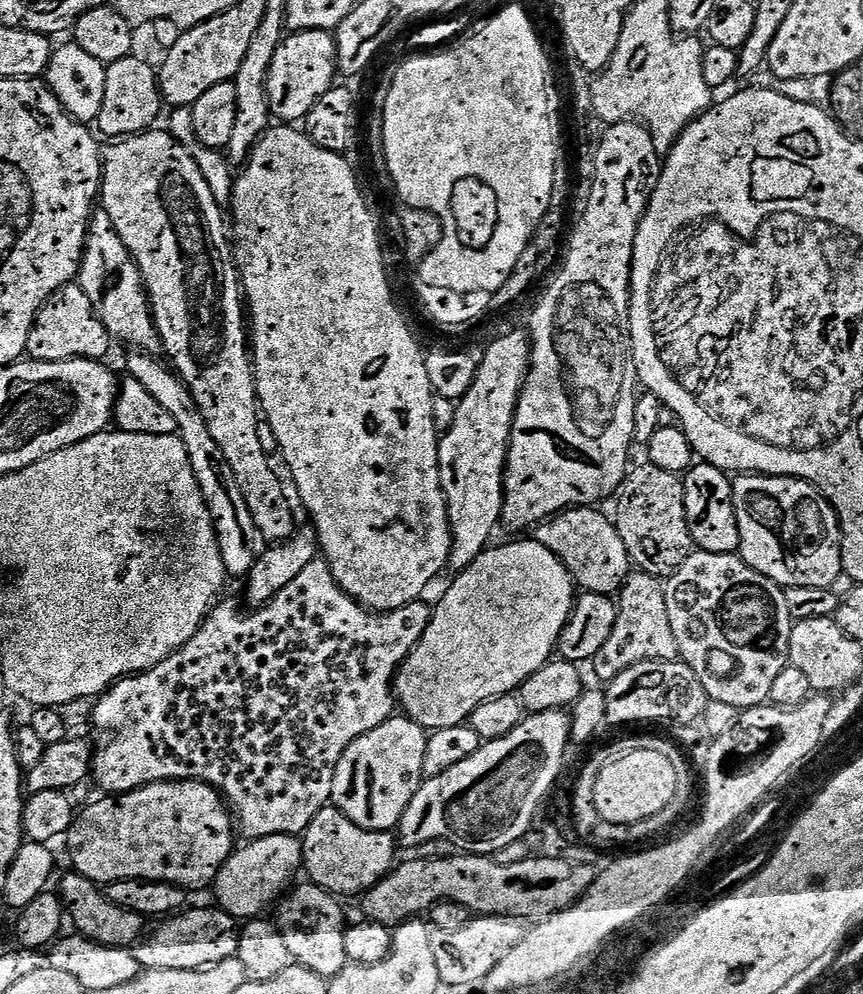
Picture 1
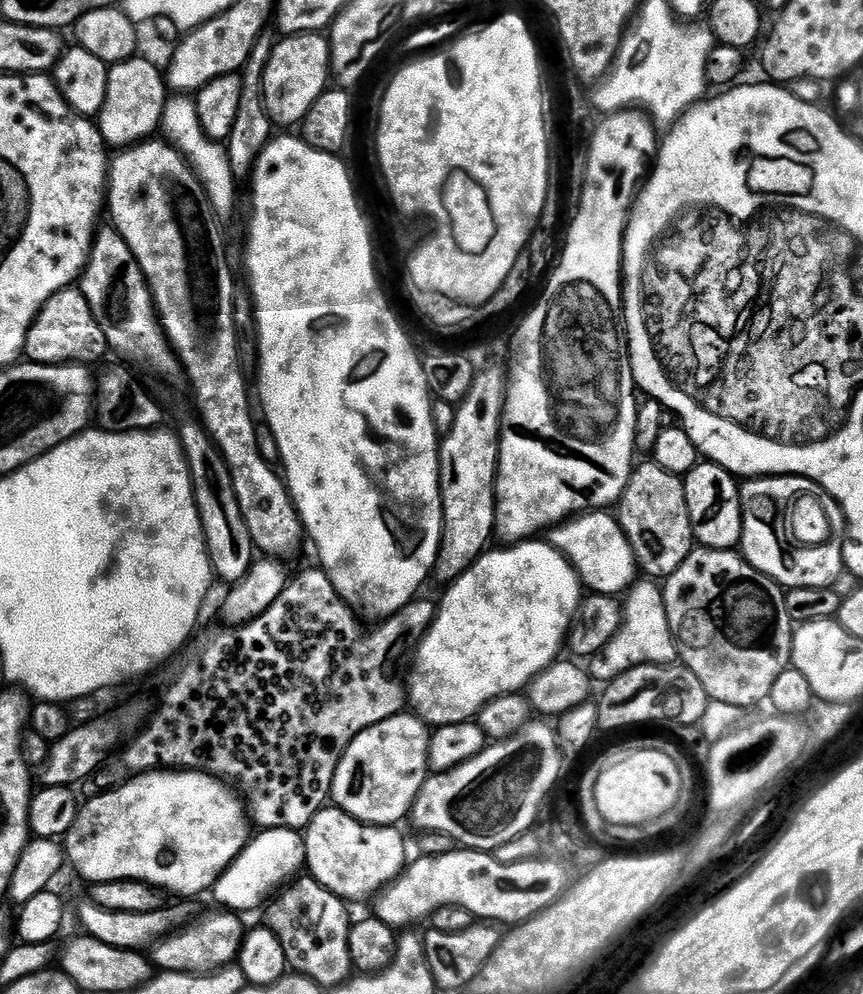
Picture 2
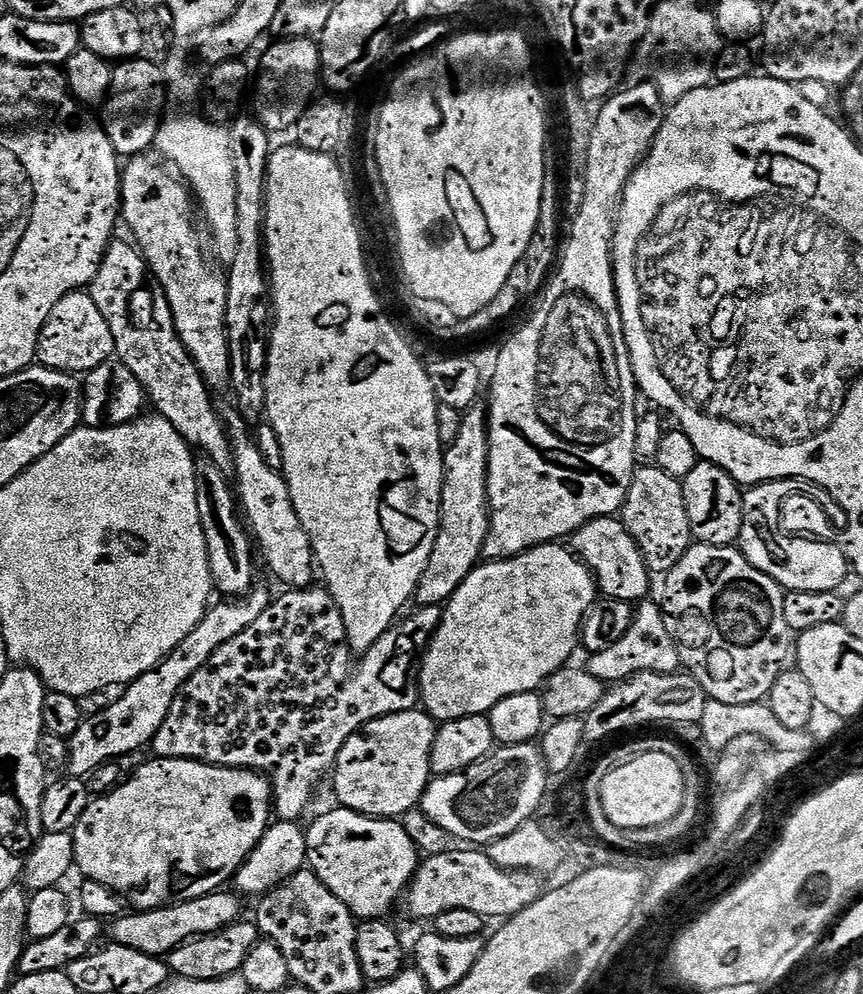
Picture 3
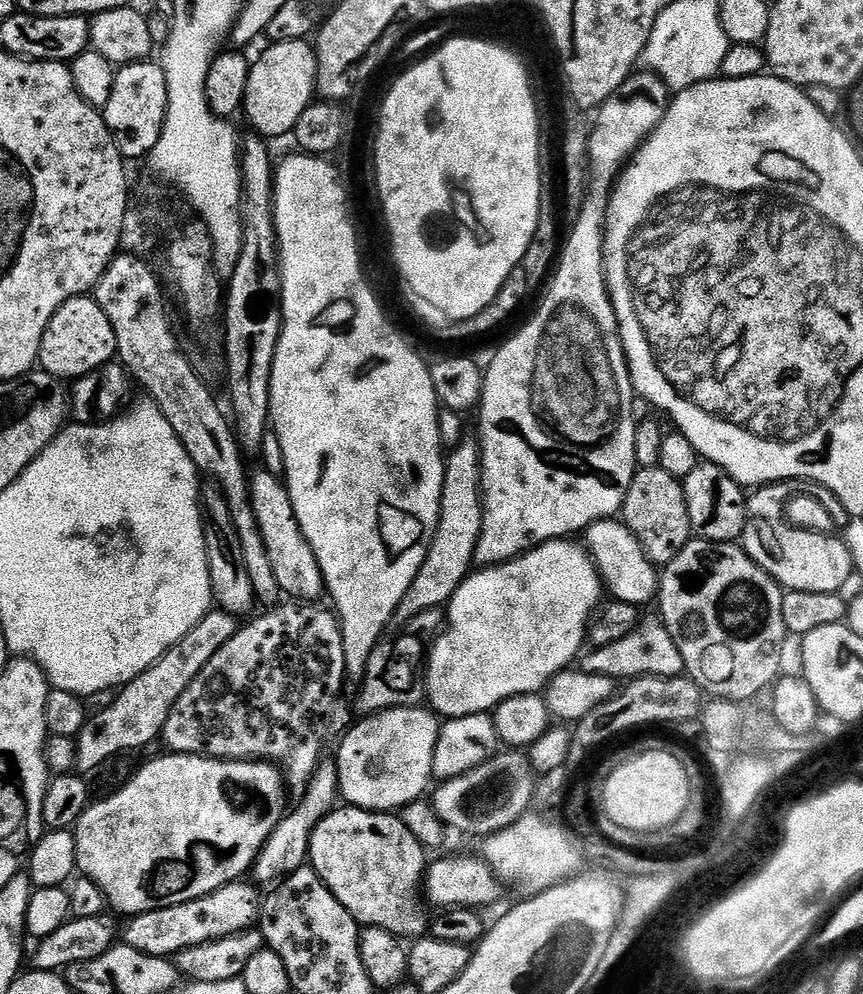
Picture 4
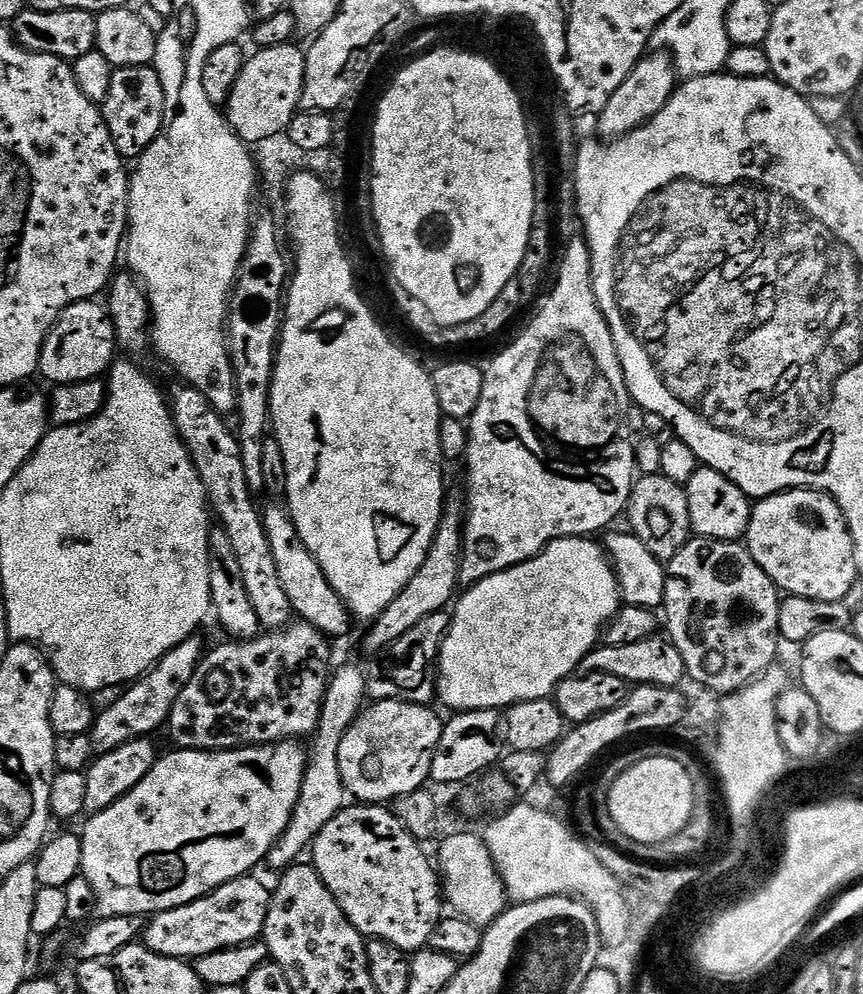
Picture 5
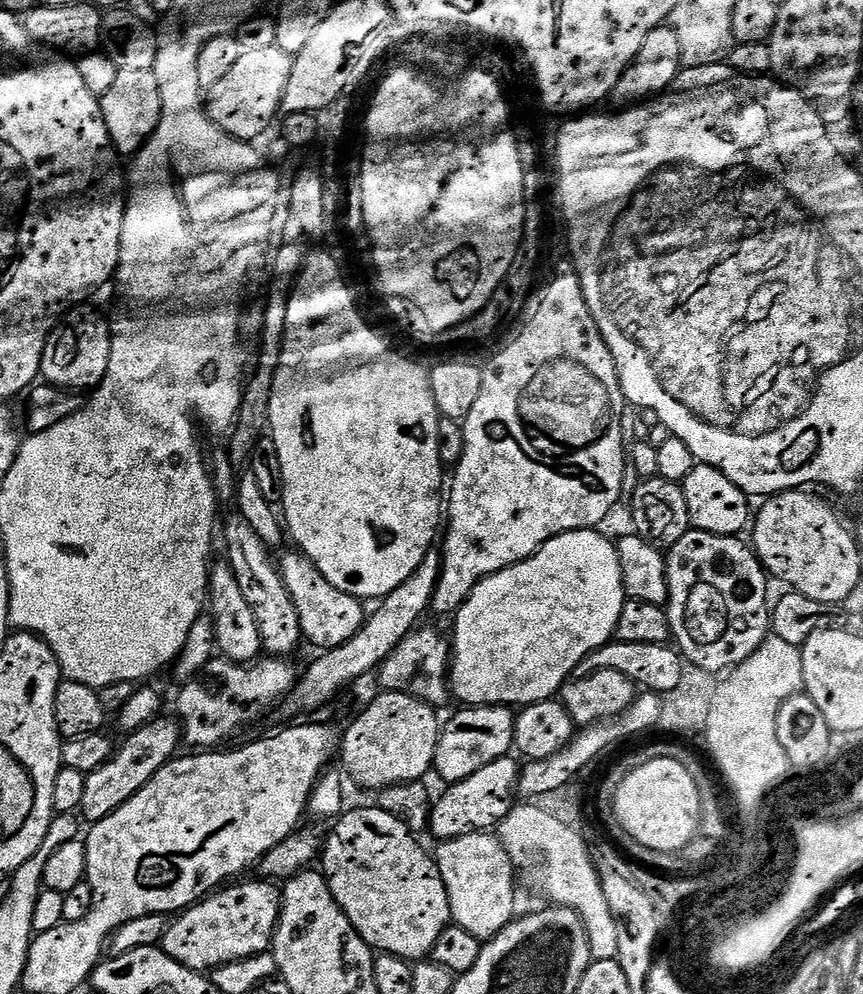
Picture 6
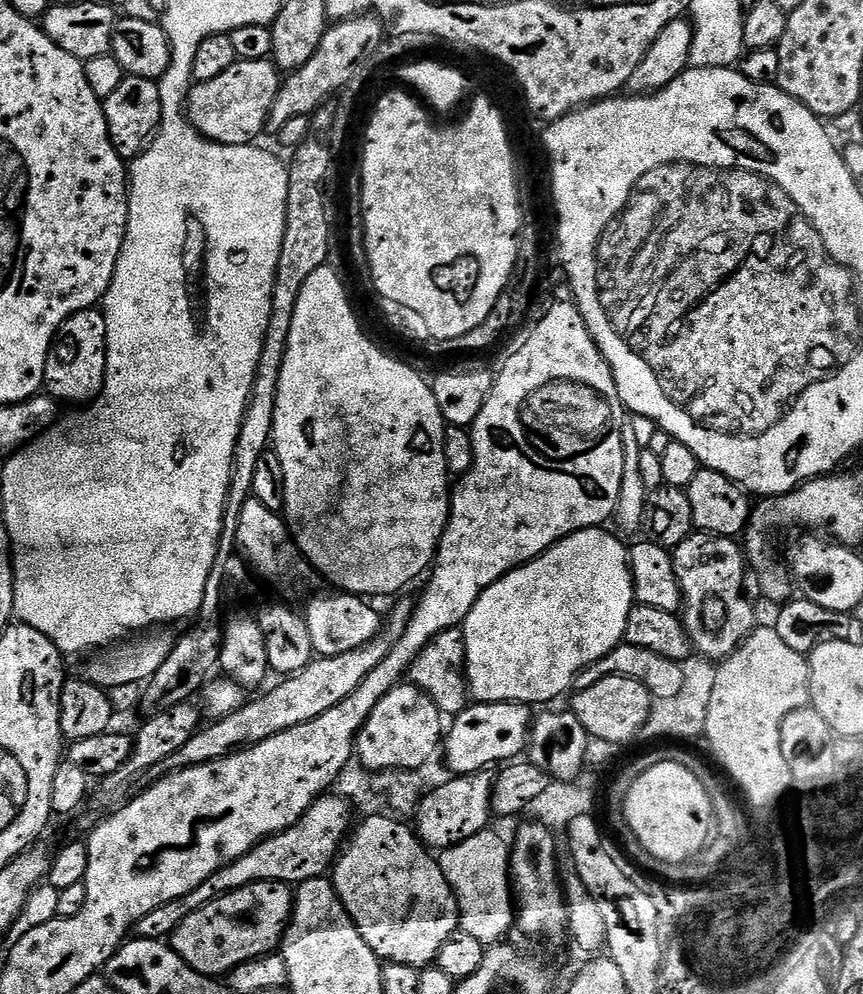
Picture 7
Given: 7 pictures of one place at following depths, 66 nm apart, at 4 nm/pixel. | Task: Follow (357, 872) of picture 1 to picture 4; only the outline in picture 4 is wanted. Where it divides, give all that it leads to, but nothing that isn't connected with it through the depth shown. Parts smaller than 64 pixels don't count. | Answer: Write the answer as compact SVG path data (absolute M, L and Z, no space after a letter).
M337 807L329 816L322 818L310 838L308 860L310 867L322 878L334 898L350 910L356 923L364 928L390 930L401 938L420 938L429 927L429 917L424 917L422 885L426 880L426 849L403 824L399 815L391 812L368 812L364 808Z

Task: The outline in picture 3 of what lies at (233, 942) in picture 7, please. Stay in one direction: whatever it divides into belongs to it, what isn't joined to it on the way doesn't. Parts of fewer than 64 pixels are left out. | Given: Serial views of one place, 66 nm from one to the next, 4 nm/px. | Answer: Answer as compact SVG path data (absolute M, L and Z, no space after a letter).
M217 890L202 898L194 898L181 904L167 904L164 908L129 911L129 916L124 914L111 921L111 939L142 954L167 957L168 953L173 952L178 945L184 944L187 940L195 940L198 936L213 936L214 933L241 919L241 897L235 891L224 891L228 890Z

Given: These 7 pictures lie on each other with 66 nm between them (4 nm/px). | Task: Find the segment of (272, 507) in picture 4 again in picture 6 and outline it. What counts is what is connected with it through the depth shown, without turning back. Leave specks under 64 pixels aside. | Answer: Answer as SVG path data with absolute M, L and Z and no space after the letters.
M291 550L284 557L279 557L280 573L286 582L286 590L290 590L290 598L294 598L294 606L298 610L298 622L302 622L304 640L312 643L316 650L340 648L350 638L354 638L366 623L365 605L355 596L338 590L299 550Z

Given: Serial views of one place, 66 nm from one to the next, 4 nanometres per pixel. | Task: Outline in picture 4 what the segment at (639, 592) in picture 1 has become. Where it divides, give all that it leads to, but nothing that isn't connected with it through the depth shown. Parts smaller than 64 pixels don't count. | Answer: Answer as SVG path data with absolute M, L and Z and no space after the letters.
M641 623L633 632L626 634L626 638L622 638L622 642L610 642L610 646L592 648L589 656L585 655L579 661L579 671L586 674L602 674L617 682L631 682L645 676L659 678L685 675L682 654L678 650L678 646L674 646L674 638L670 638L663 623L655 623Z

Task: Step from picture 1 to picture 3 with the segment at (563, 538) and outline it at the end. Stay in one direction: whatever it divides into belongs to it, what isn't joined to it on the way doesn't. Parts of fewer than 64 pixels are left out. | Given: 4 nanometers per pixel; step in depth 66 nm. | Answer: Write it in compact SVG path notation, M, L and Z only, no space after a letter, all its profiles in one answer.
M599 516L597 520L583 524L571 537L570 544L575 555L583 560L584 565L592 573L597 589L607 599L640 602L649 595L648 587L651 586L653 577L634 538L626 530L623 519Z

